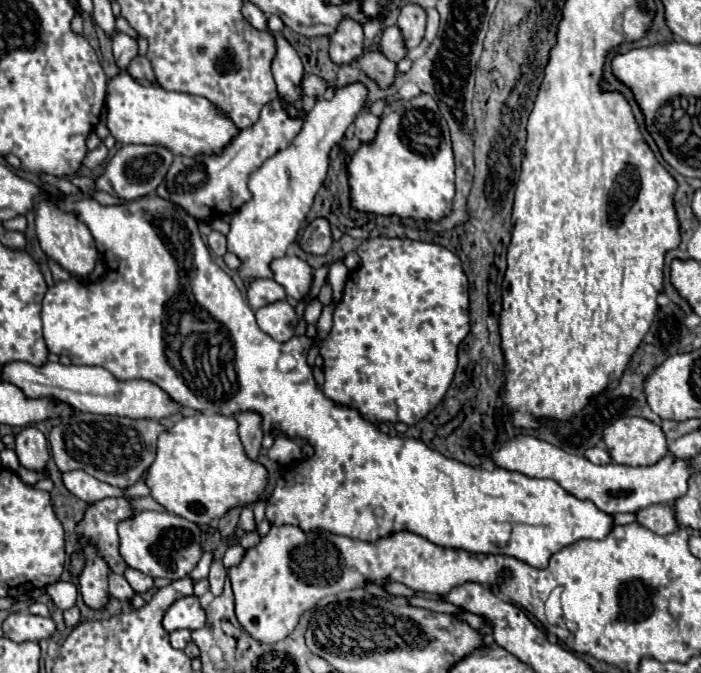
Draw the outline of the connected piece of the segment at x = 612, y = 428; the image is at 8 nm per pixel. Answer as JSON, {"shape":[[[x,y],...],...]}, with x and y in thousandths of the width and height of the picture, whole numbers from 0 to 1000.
{"shape":[[[887,620],[870,629],[859,646],[876,688],[930,691],[953,673],[944,637],[916,620]]]}

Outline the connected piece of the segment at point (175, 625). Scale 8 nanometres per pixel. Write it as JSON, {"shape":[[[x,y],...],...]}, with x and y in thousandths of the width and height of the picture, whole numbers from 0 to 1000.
{"shape":[[[271,884],[271,887],[260,887],[254,893],[248,893],[231,920],[231,932],[243,941],[251,935],[285,935],[294,923],[291,905],[282,896],[282,887]]]}

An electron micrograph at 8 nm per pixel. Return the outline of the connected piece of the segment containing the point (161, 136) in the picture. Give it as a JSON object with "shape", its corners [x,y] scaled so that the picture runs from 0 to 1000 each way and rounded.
{"shape":[[[168,105],[168,111],[154,117],[151,189],[168,212],[231,215],[248,230],[311,227],[340,195],[291,144],[237,135],[228,126],[205,129],[183,105]]]}

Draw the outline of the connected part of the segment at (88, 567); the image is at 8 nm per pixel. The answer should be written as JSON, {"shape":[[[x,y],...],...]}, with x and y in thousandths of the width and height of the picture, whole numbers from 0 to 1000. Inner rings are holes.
{"shape":[[[131,807],[120,813],[120,831],[120,845],[114,851],[114,881],[126,902],[146,905],[154,893],[154,837],[140,825],[140,813]]]}

